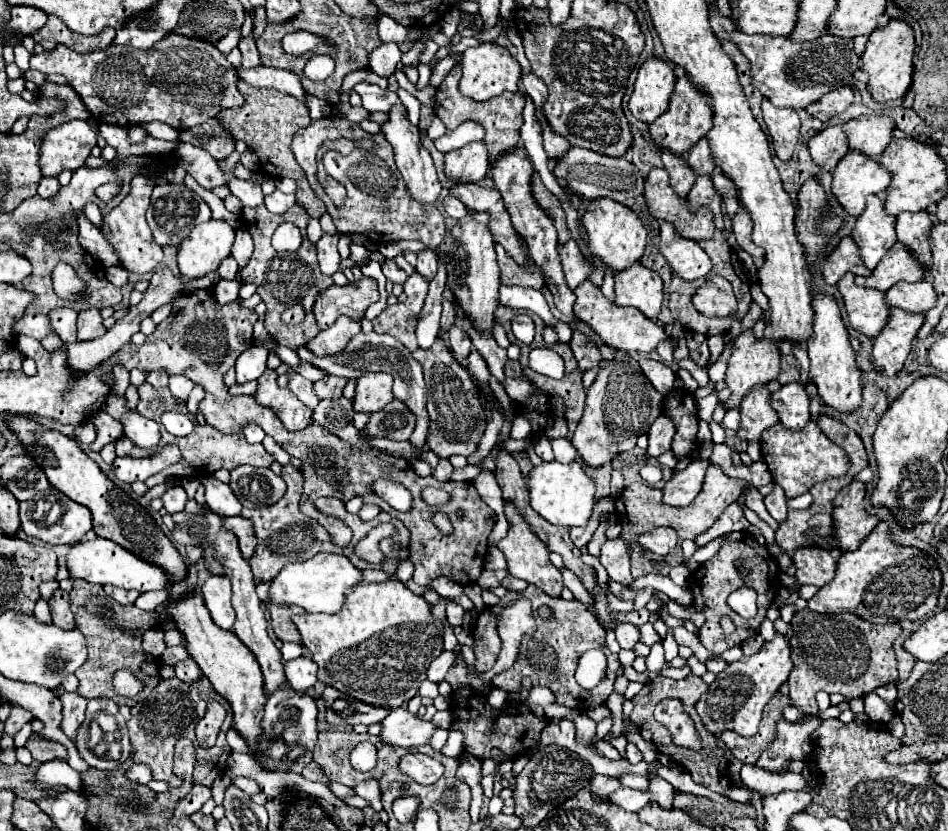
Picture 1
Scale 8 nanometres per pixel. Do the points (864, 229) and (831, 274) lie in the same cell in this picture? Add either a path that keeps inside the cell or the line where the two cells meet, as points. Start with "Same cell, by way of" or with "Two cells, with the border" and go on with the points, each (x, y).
Two cells, with the border (851, 236), (854, 238), (854, 241), (858, 244), (861, 258), (864, 260), (866, 267), (868, 267), (869, 270), (871, 270)

